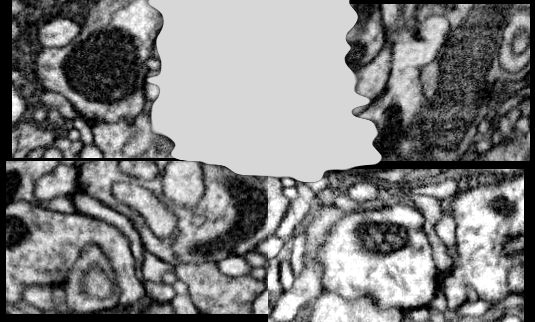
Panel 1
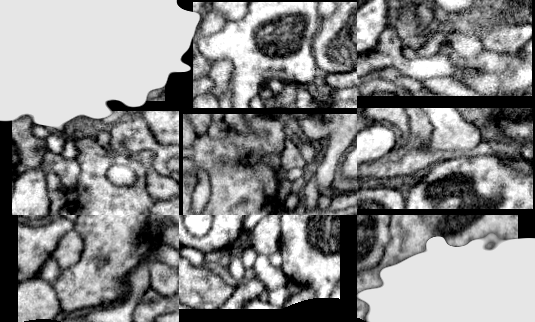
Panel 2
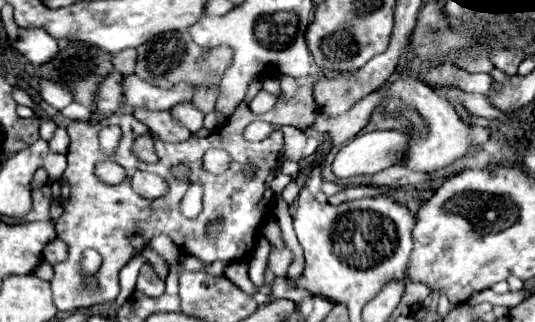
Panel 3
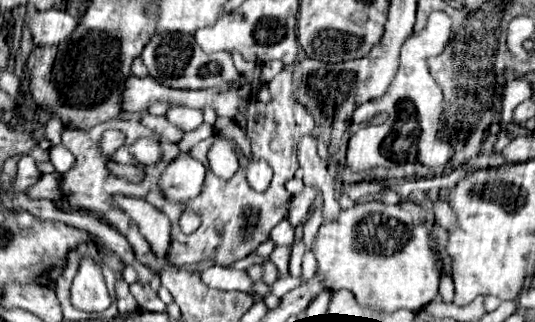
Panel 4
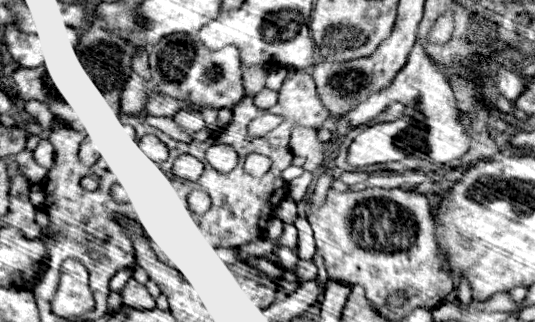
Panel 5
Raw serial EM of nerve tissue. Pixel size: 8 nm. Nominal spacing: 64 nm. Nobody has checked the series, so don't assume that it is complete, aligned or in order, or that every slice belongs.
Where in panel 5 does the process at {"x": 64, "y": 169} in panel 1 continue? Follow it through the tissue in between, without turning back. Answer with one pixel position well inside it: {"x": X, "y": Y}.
{"x": 37, "y": 194}

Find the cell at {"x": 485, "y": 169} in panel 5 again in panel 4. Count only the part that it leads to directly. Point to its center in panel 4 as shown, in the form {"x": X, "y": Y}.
{"x": 502, "y": 215}

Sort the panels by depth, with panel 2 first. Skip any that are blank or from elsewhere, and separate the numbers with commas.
2, 3, 5, 4, 1

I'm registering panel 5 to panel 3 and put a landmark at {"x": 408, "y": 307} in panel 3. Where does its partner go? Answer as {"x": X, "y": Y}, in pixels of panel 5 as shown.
{"x": 426, "y": 302}

